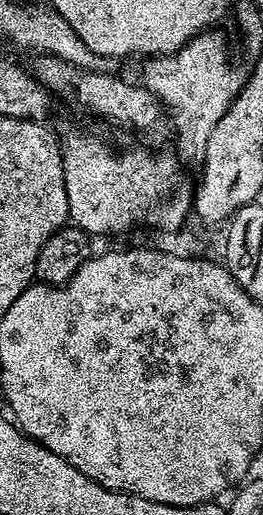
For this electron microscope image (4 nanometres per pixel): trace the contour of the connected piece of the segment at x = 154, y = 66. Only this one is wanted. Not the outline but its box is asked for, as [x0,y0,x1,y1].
[140,31,247,170]

